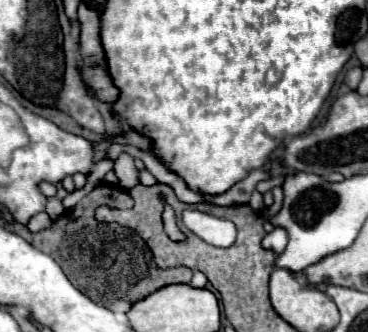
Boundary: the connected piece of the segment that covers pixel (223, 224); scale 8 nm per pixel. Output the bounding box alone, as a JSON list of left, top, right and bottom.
[183,209,237,247]

